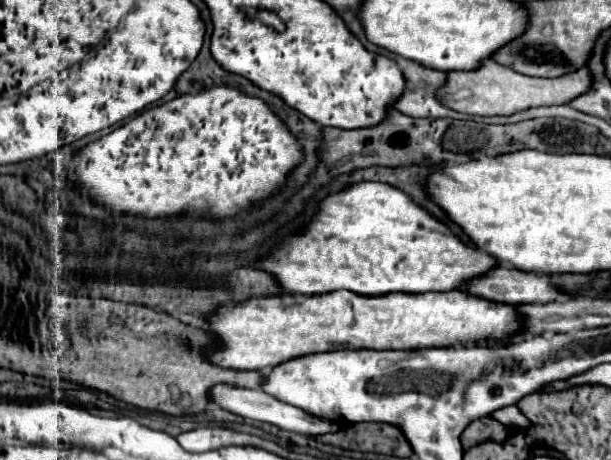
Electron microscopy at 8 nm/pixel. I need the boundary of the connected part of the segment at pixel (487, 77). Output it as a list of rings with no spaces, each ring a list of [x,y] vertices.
[[[485,58],[479,62],[479,68],[475,70],[455,70],[447,72],[447,80],[443,86],[437,88],[437,100],[457,112],[465,114],[479,114],[479,116],[509,116],[517,110],[525,110],[531,106],[553,106],[553,104],[567,104],[575,96],[583,94],[591,84],[591,72],[589,68],[579,68],[573,72],[567,72],[559,78],[527,78],[521,76],[509,68],[501,68],[499,64],[493,64],[493,60]]]

